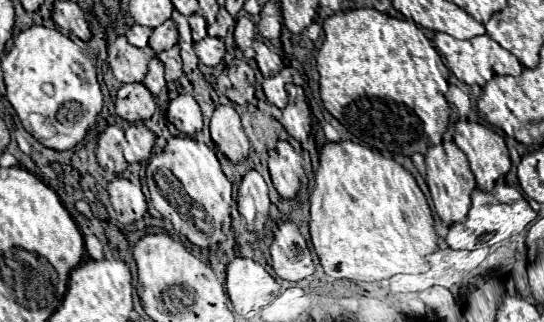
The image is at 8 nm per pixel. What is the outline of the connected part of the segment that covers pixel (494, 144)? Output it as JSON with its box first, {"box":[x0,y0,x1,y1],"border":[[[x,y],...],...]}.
{"box":[454,120,510,192],"border":[[[468,120],[454,124],[454,142],[466,154],[480,190],[490,192],[494,182],[510,170],[506,142],[494,130]]]}

